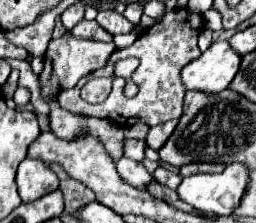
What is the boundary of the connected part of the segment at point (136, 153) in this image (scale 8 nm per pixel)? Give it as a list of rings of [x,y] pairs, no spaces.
[[[124,139],[124,157],[130,157],[134,161],[142,161],[144,159],[144,141],[136,141],[136,139]]]

